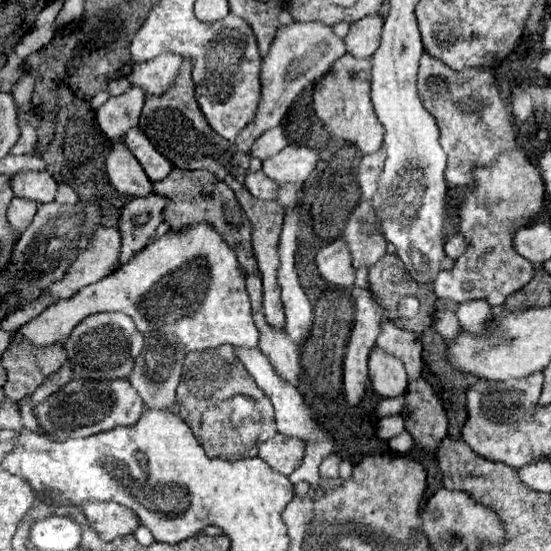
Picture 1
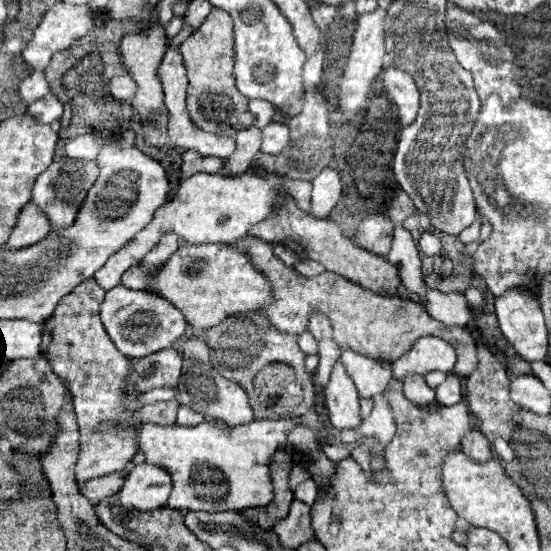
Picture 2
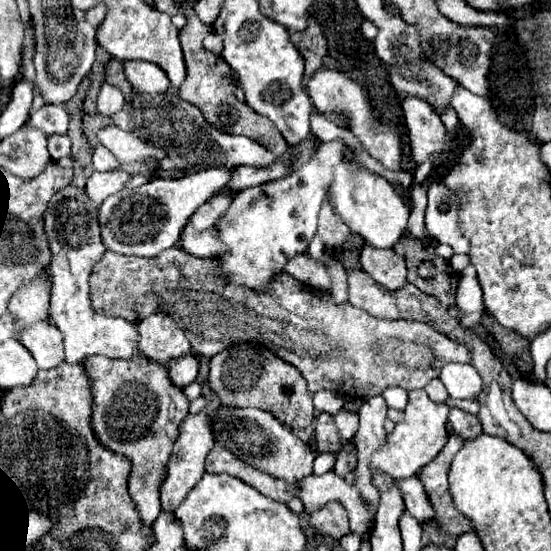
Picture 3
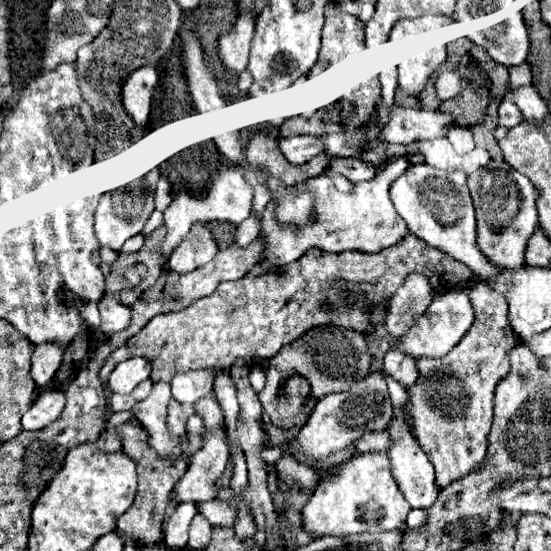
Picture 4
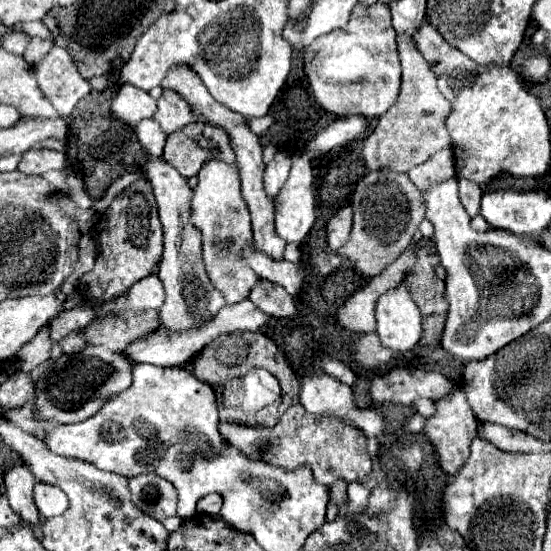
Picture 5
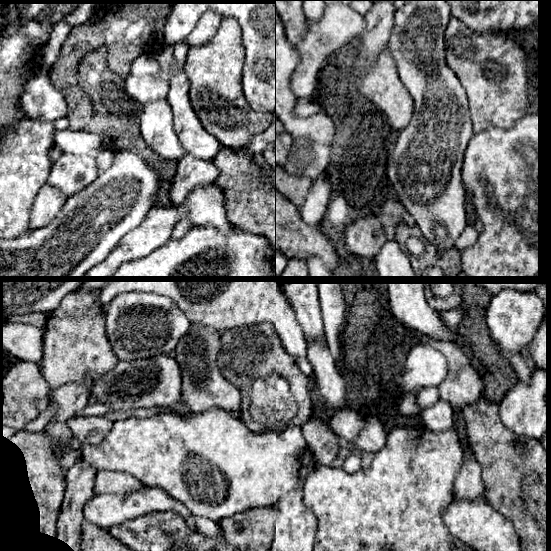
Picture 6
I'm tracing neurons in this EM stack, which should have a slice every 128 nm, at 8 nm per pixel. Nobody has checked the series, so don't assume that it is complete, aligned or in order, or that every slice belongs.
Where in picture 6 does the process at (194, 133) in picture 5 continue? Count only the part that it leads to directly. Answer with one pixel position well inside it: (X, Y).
(257, 201)

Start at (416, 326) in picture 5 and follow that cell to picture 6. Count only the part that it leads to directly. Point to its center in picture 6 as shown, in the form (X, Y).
(425, 367)

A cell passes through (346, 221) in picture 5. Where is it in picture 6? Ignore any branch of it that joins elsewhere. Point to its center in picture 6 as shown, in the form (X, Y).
(365, 238)

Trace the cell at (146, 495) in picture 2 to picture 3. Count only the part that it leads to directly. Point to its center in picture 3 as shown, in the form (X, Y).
(187, 466)

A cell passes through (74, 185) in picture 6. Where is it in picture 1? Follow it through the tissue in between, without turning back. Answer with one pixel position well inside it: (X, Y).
(40, 187)

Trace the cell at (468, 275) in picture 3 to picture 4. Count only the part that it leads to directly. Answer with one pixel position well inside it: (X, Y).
(113, 318)

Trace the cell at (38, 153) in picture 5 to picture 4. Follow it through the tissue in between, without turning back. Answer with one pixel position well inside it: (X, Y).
(540, 254)

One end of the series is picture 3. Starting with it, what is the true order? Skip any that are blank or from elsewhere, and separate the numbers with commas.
3, 4, 2, 6, 1, 5

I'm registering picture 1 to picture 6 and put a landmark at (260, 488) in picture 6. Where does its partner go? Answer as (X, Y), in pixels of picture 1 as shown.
(220, 509)

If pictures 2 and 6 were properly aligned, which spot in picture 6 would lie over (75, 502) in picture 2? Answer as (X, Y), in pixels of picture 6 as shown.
(73, 502)

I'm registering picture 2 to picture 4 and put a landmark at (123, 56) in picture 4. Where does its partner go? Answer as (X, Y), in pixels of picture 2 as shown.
(427, 71)

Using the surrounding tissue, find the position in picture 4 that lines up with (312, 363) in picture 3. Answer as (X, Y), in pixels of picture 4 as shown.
(262, 349)

